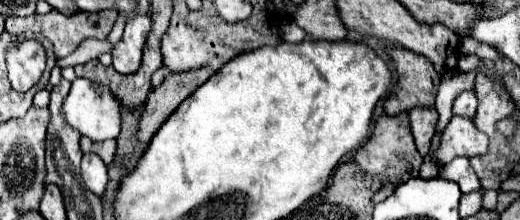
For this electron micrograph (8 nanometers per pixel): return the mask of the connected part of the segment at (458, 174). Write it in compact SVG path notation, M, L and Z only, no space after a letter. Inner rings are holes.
M456 158L456 160L452 160L450 164L440 166L440 176L456 182L464 194L480 188L480 182L478 182L478 178L474 176L472 166L468 164L468 158Z

